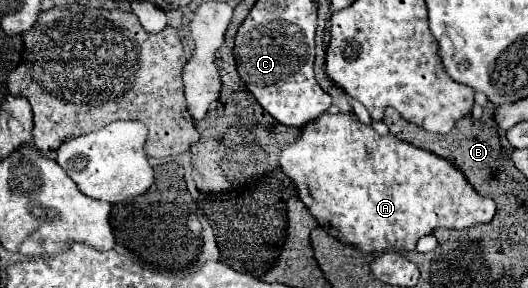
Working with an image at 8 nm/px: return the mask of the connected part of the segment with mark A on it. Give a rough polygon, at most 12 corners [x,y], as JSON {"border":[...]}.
{"border":[[323,112],[279,166],[363,254],[495,216],[455,164]]}

